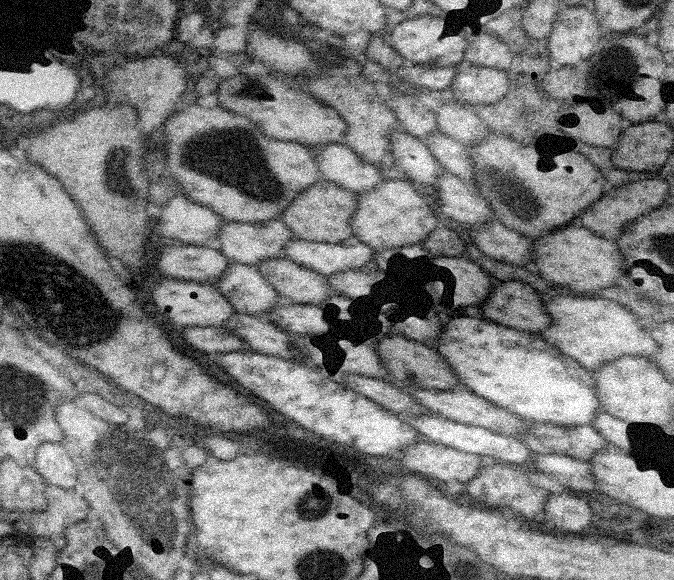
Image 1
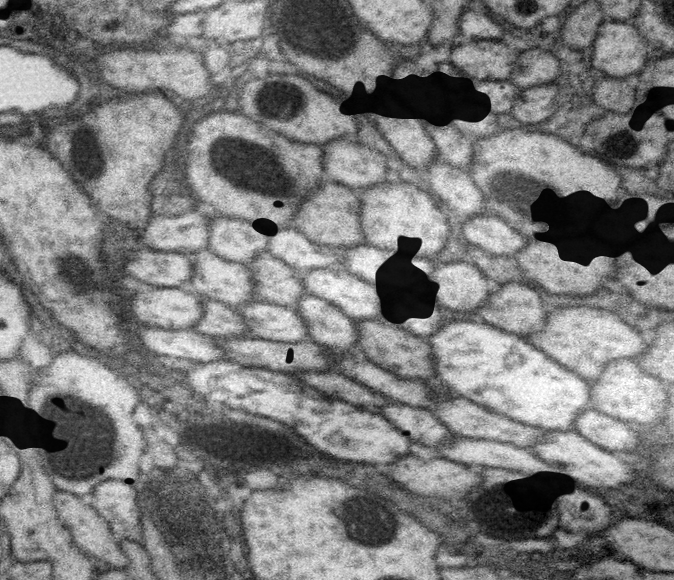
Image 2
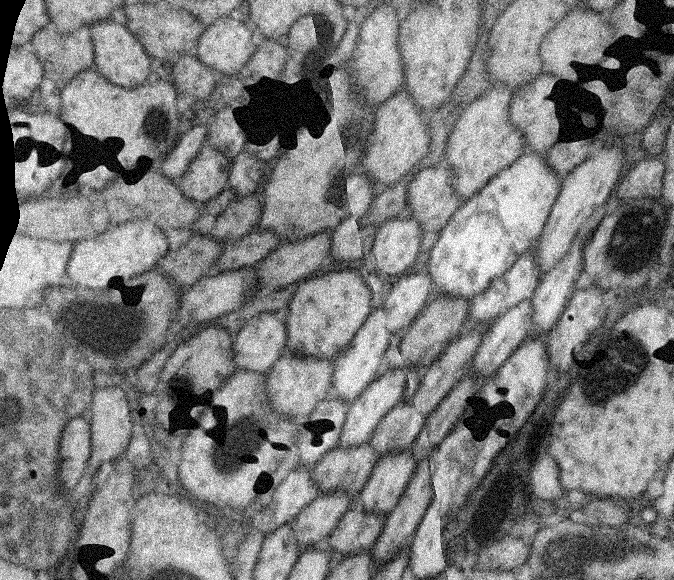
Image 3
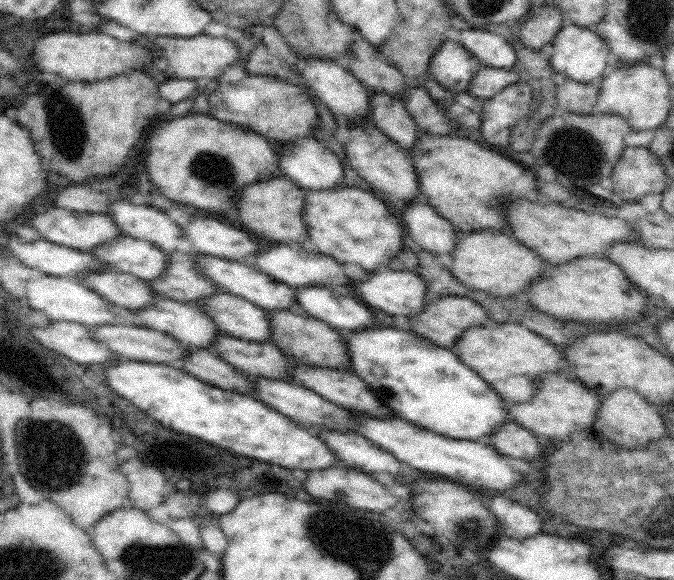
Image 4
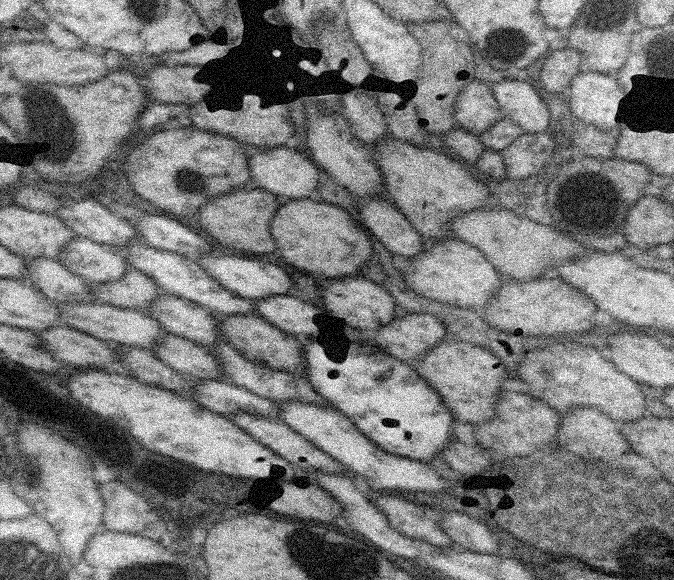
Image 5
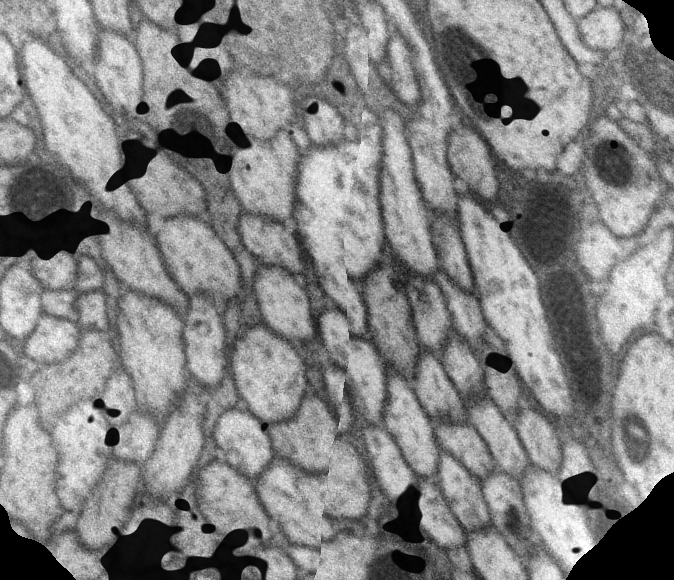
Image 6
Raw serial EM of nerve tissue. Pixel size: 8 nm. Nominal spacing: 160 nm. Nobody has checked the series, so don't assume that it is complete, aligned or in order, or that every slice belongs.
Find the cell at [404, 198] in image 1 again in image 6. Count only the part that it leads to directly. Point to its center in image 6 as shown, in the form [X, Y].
[270, 375]

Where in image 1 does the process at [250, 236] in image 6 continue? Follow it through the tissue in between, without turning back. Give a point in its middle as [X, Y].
[515, 304]

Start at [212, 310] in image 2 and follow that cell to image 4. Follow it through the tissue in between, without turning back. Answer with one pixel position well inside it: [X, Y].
[131, 293]

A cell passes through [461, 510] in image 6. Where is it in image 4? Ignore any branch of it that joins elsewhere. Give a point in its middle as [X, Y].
[143, 260]

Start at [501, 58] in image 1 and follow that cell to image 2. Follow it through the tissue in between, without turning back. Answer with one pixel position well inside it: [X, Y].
[534, 69]

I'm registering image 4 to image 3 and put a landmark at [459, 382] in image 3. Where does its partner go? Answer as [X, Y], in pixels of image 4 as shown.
[298, 396]

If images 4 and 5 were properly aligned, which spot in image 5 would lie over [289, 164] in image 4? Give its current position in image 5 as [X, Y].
[279, 185]

